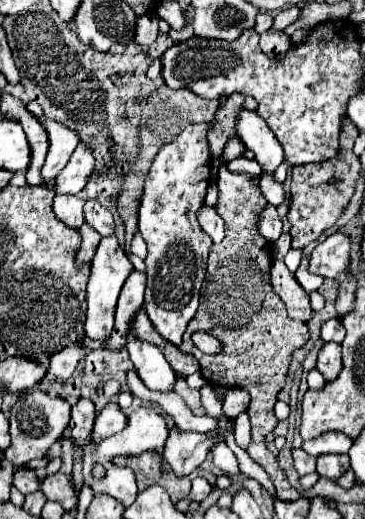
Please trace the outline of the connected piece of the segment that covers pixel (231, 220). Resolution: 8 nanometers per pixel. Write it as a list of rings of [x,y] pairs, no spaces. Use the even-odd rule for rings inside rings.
[[[225,166],[219,168],[219,204],[217,214],[225,220],[227,236],[221,244],[213,244],[209,254],[209,266],[207,276],[201,288],[201,302],[199,310],[193,316],[193,320],[187,324],[187,330],[183,334],[181,352],[193,354],[201,364],[201,374],[209,384],[217,384],[223,388],[243,388],[251,394],[251,404],[247,408],[249,420],[251,420],[251,444],[247,448],[247,454],[259,462],[269,478],[273,480],[277,488],[279,500],[293,502],[301,498],[301,492],[297,492],[289,480],[285,478],[283,470],[277,466],[277,458],[273,452],[269,452],[265,444],[265,436],[275,430],[277,418],[275,418],[275,402],[285,386],[285,378],[289,372],[291,356],[295,350],[303,348],[309,340],[309,328],[305,322],[291,320],[287,316],[285,304],[275,294],[271,286],[271,264],[273,264],[273,252],[271,242],[267,242],[259,230],[259,214],[265,208],[267,200],[263,200],[259,188],[251,182],[251,176],[233,174]],[[195,330],[205,330],[211,336],[219,338],[223,342],[223,352],[217,356],[207,356],[195,344],[191,344],[191,334]]]

